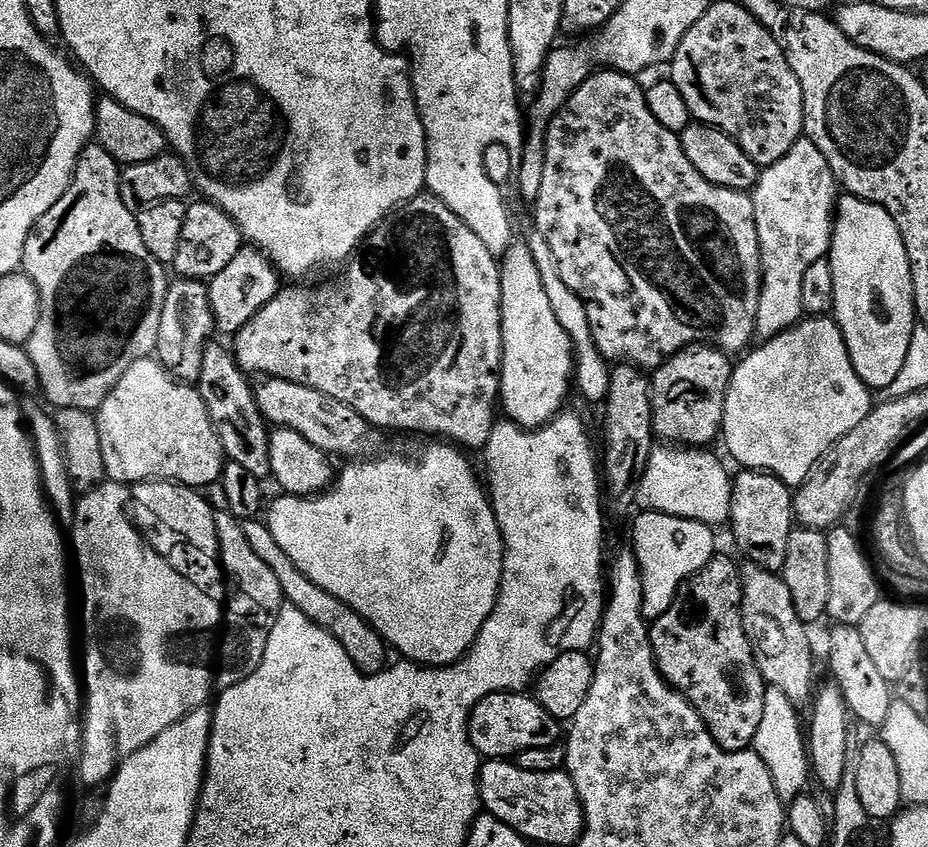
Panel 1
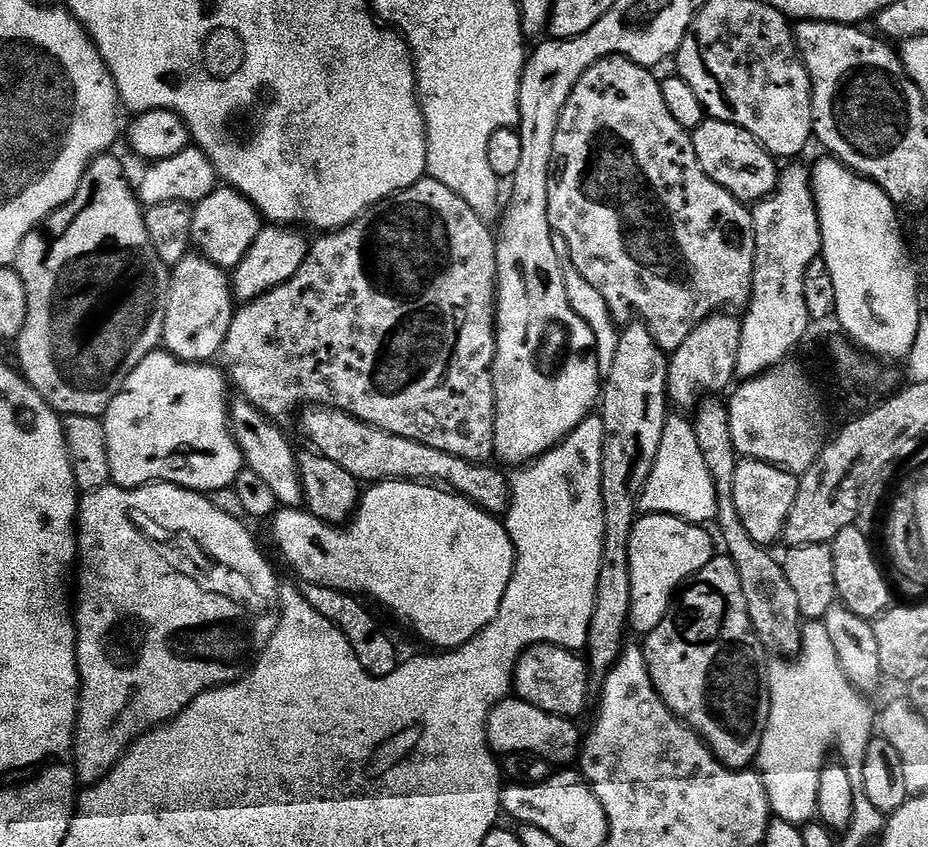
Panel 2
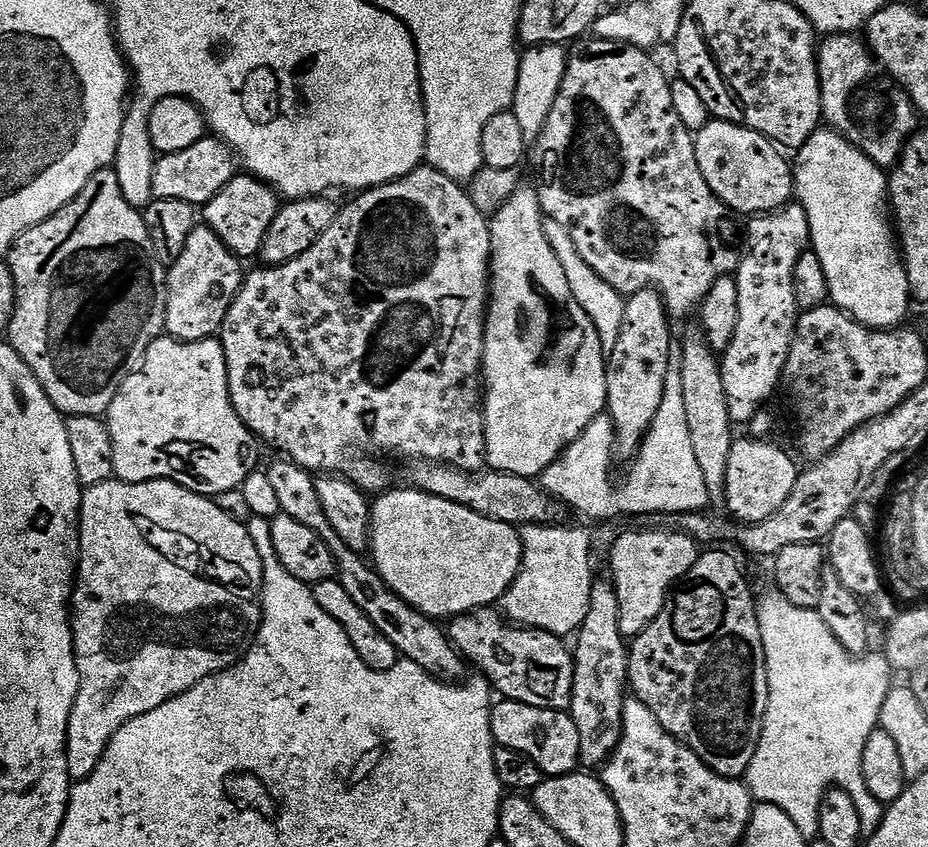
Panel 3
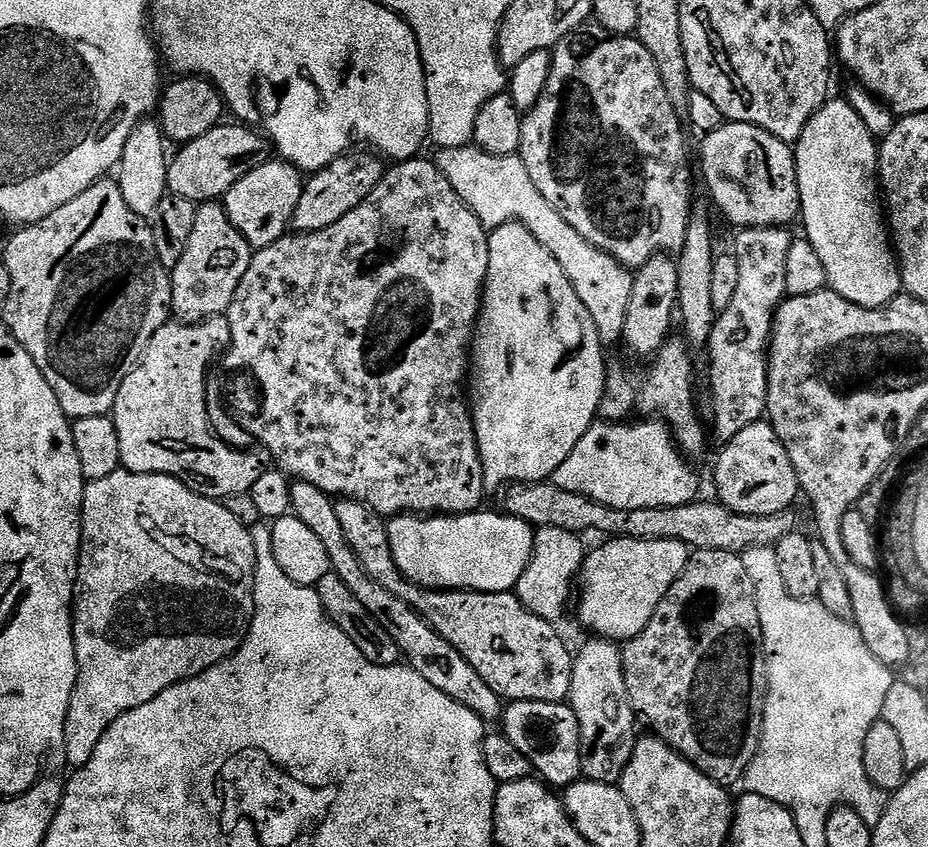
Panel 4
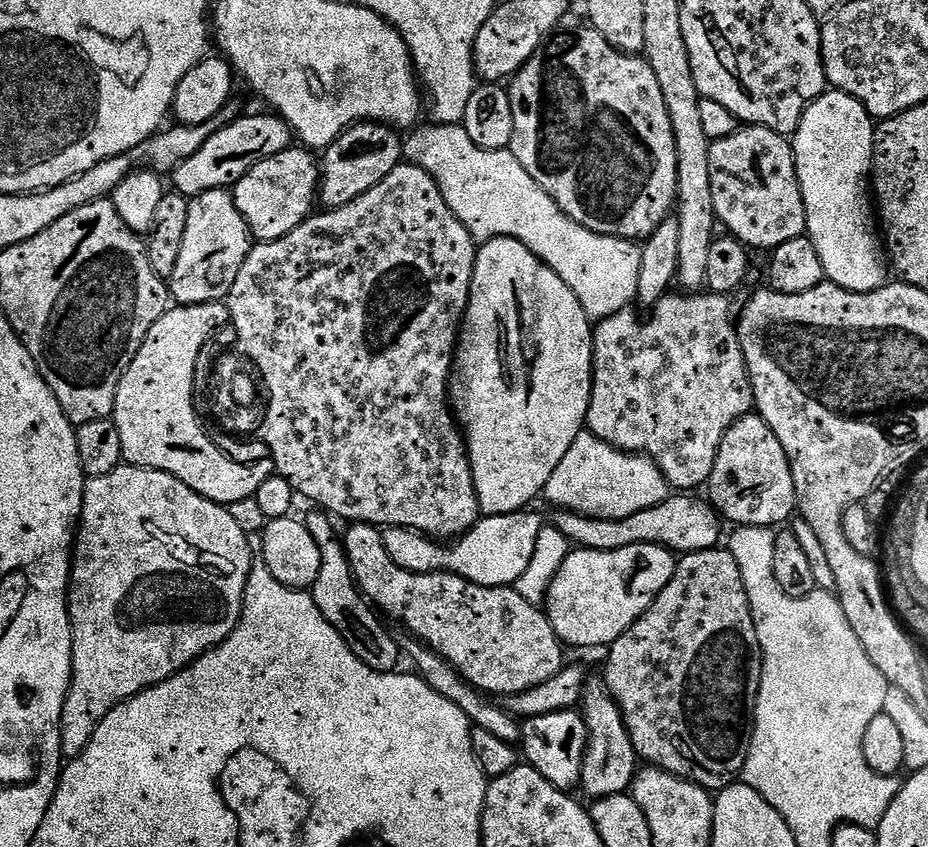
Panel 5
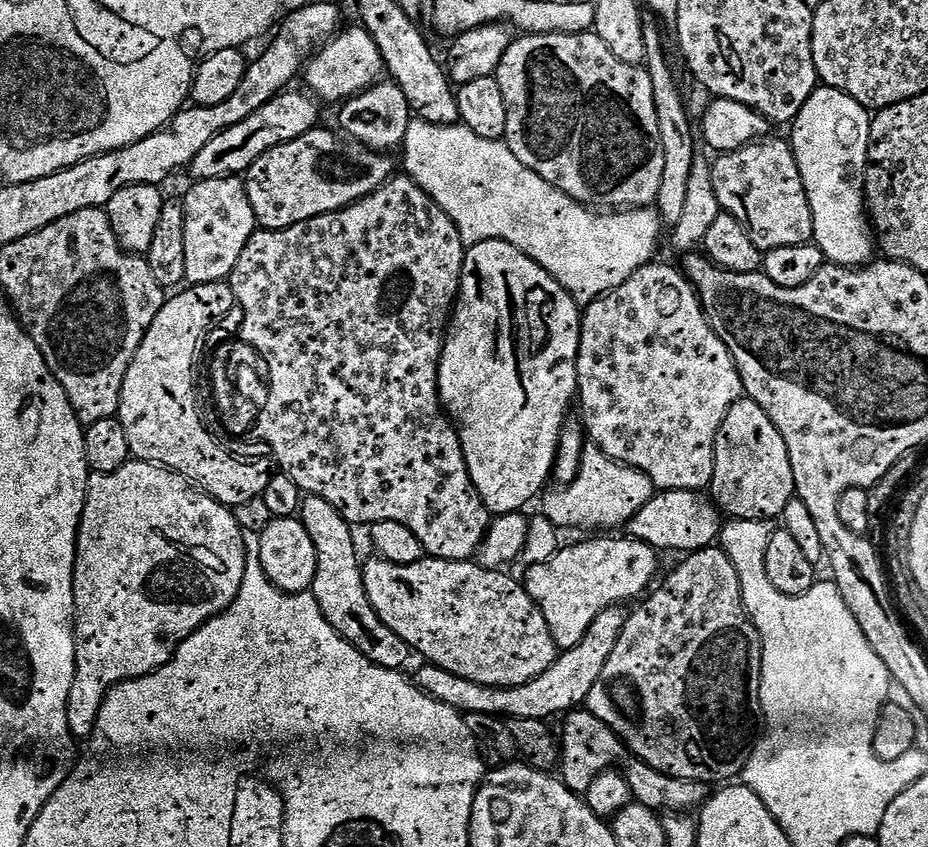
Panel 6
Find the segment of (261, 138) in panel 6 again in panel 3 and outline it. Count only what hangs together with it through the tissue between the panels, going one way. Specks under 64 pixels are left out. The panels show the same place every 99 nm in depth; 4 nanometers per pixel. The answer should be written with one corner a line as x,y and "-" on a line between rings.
205,138
194,142
190,150
169,152
157,159
152,194
158,200
178,198
182,202
203,206
211,202
237,172
238,160
232,149
219,138

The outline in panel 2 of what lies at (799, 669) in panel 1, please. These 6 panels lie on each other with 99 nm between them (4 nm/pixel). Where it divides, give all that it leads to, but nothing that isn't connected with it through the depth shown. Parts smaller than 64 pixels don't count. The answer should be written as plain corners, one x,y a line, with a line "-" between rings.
704,398
697,403
694,415
691,417
694,438
698,440
698,450
702,450
702,459
706,462
706,470
710,472
713,479
711,491
716,497
716,518
715,523
720,524
720,532
724,535
726,554
738,566
738,578
742,578
742,594
746,598
746,606
752,628
756,631
756,637
760,640
765,651
772,651
773,655
788,658
797,655
801,648
803,636
802,617
798,610
798,597
786,582
783,563
771,556
767,547
758,545
750,534
746,534
746,526
742,526
742,518
738,518
738,508
734,506
734,474
738,463
738,453
732,435
730,434
730,422
728,421
728,405
720,398

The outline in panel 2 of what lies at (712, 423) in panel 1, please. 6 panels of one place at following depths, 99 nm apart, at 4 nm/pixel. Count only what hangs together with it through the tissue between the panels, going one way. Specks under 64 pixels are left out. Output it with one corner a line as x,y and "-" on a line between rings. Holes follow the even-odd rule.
728,314
707,316
671,353
668,366
667,399
680,408
695,409
705,394
720,394
736,376
738,350
742,342
741,321
-
720,315
720,316
719,316
-
732,380
732,381
731,381
-
704,392
704,393
703,393

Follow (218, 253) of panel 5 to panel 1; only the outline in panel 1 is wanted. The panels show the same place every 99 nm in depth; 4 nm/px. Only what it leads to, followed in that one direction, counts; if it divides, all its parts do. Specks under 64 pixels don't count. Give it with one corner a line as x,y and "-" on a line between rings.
173,279
162,306
162,322
158,326
160,341
156,343
155,355
169,376
189,386
199,381
204,349
213,339
212,332
217,331
209,289
207,283
199,280

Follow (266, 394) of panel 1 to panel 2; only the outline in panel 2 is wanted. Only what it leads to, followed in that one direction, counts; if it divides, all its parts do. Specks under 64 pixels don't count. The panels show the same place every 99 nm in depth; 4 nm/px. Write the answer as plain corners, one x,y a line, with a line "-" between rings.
328,404
305,407
299,416
300,428
312,443
309,445
321,456
330,458
330,462
338,462
338,466
342,466
342,470
349,472
357,482
427,482
433,486
443,486
457,496
465,496
472,504
477,504
484,511
493,514
503,513
510,503
509,477
503,476
498,469
491,468
491,463
458,458
454,454
434,450
434,446
390,434
354,418
341,408
331,408

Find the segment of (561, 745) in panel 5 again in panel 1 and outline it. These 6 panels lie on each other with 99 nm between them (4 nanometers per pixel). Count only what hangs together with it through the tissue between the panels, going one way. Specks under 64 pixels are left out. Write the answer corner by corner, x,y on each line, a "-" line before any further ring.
500,692
496,696
488,696
476,707
476,711
472,716
472,723
470,725
470,735
472,738
472,744
476,747
477,752
481,757
487,758
489,761
499,760
501,758
515,758
520,755
521,752
526,752
531,748
554,748
561,743
562,732
560,736
560,728
562,728
561,721
554,719
550,713
544,708
544,705
540,703
539,699
528,697
528,694
517,694
514,692

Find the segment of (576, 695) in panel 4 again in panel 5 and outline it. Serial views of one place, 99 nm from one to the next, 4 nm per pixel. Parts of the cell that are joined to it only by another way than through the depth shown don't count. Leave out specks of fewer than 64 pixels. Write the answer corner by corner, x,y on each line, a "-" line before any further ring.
589,679
584,686
582,697
582,715
588,727
588,748
584,751
582,774
579,787
584,788
593,801
601,800
607,796
622,796
631,789
632,782
638,771
638,757
624,715
620,707
608,694
608,688
603,679

